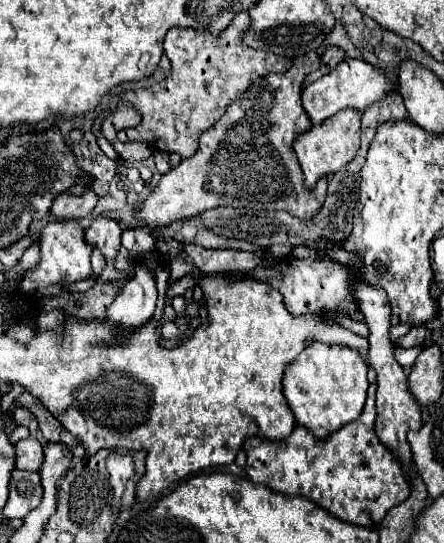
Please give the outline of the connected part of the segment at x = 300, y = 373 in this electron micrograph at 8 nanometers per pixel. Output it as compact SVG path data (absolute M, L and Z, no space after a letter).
M313 341L309 343L303 353L299 353L285 369L283 375L283 393L287 397L287 403L297 419L299 425L307 427L315 437L327 437L333 431L337 431L339 427L343 427L345 423L357 419L363 411L365 405L365 393L367 393L369 381L367 381L367 363L363 361L363 357L359 355L357 349L351 347L339 347L339 345L327 345L327 343L319 343Z

